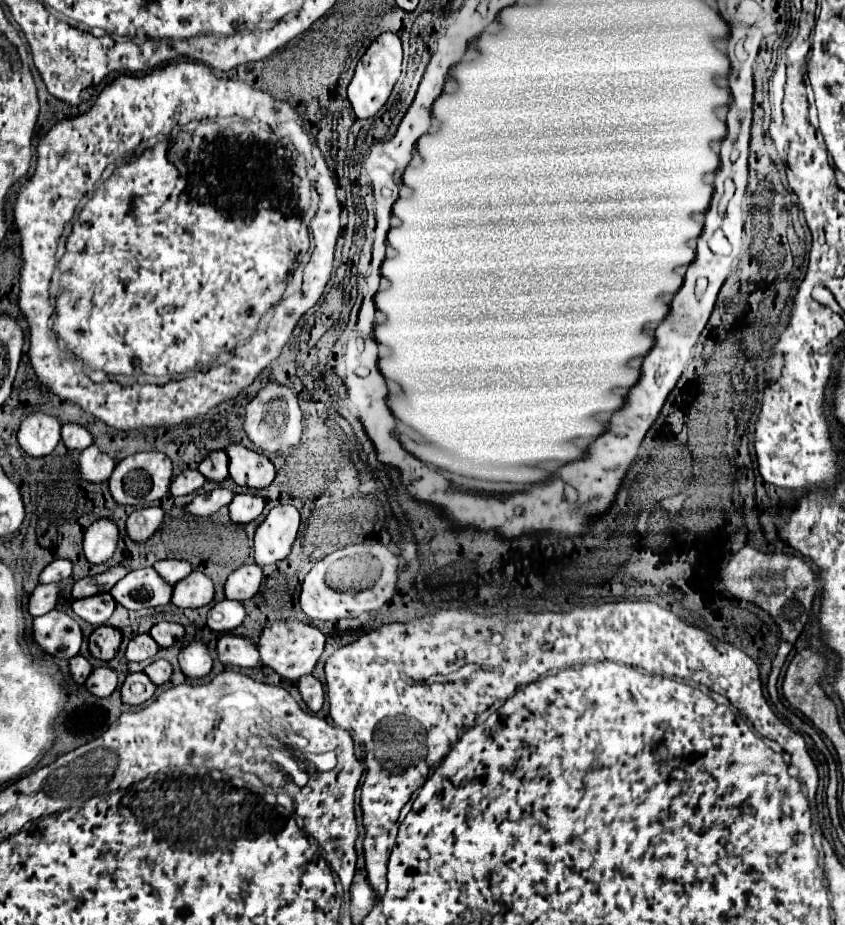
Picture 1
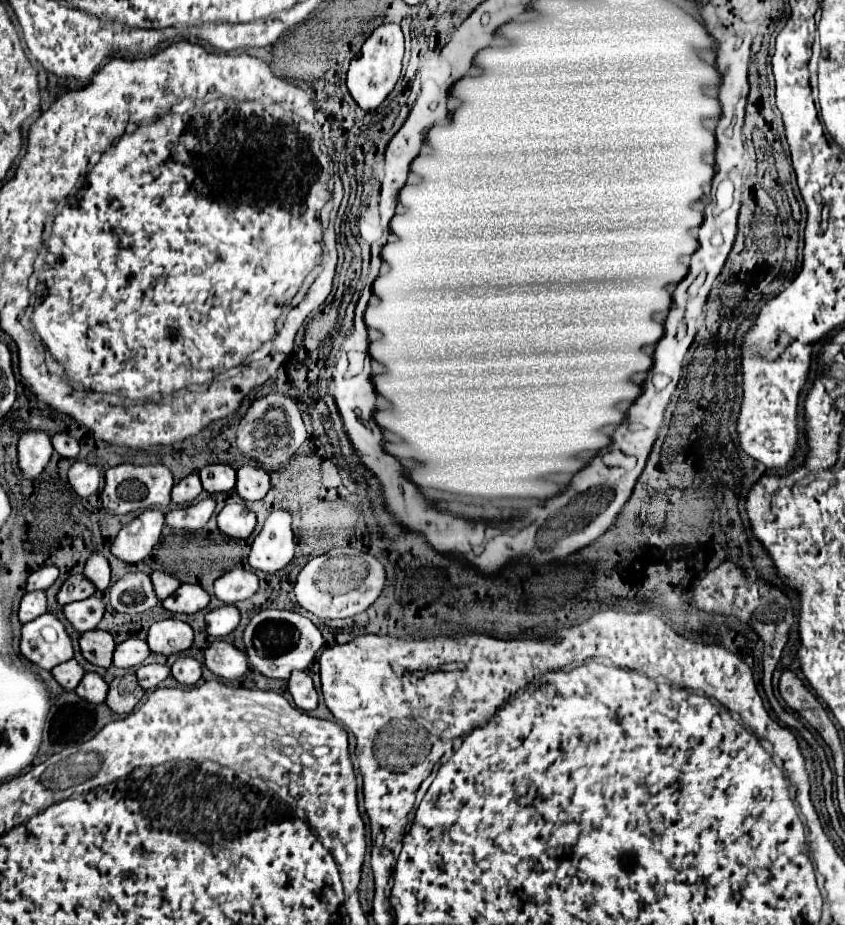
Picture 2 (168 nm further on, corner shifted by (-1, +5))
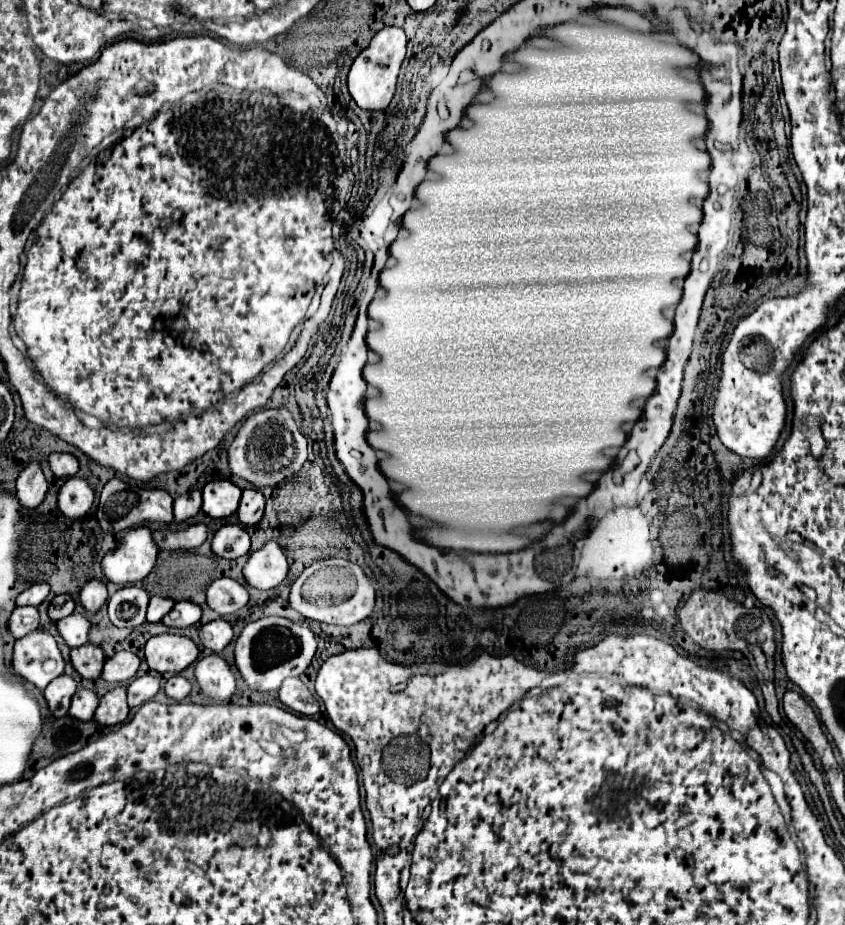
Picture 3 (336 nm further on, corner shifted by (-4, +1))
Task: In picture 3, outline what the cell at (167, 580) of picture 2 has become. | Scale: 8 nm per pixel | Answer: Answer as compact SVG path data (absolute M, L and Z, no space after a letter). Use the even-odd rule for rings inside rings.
M154 595L154 597L150 597L150 605L148 605L148 615L146 615L146 619L148 619L150 623L160 621L172 607L174 607L174 601L172 601L170 597Z

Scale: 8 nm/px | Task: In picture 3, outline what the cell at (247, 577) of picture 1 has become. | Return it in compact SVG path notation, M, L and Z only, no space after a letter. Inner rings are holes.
M230 577L212 581L212 585L206 591L206 601L218 615L230 615L238 611L248 603L248 599L250 595L246 587Z

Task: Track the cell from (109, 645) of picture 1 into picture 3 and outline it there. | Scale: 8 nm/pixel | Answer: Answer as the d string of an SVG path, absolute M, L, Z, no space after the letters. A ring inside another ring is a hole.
M86 643L84 647L76 647L70 653L70 661L74 669L86 679L98 679L102 675L102 667L106 663L106 653L102 647Z

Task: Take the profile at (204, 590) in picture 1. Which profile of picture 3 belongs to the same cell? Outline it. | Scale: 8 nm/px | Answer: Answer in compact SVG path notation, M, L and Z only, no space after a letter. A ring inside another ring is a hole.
M178 601L170 613L162 617L162 623L168 627L188 627L198 623L202 617L202 607L192 601Z

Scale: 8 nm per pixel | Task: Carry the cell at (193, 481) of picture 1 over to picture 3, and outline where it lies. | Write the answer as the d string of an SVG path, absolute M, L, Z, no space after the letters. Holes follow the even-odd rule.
M198 489L180 495L174 499L174 521L186 521L190 517L194 517L202 507L202 493Z

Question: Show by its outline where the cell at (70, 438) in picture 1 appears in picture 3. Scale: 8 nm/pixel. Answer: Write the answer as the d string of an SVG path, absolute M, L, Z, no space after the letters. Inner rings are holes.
M50 453L50 467L56 477L72 477L78 471L78 459L72 453Z

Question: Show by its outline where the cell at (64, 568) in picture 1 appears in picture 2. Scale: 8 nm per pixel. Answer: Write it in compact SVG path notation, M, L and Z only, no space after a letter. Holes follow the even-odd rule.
M41 567L29 575L25 591L45 591L57 581L57 577L59 577L57 567Z

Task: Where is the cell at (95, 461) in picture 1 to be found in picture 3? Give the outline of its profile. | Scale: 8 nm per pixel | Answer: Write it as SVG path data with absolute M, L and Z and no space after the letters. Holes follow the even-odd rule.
M74 475L62 485L58 493L58 509L70 519L78 519L90 511L90 507L94 505L94 497L96 493L90 483Z

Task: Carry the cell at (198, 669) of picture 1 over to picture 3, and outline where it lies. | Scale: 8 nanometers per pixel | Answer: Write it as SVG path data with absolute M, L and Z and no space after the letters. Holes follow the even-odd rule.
M174 675L166 683L166 695L174 701L184 701L190 695L190 691L192 691L192 683L182 675Z

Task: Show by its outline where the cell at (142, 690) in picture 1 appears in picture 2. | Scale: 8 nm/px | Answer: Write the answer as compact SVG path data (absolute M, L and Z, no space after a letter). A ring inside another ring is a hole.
M127 673L123 677L115 677L109 683L105 703L109 709L113 709L113 713L127 715L133 711L133 707L139 703L141 697L143 697L143 689L139 687L137 677L133 673Z

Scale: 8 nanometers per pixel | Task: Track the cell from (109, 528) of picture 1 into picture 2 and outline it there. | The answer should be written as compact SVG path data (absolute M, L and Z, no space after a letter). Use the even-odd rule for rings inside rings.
M91 555L83 575L97 587L97 591L105 591L109 587L109 563L103 555Z

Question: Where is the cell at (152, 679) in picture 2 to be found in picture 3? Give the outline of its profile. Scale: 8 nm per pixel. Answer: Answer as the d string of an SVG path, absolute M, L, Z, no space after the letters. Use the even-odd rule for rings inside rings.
M142 675L138 679L134 679L128 685L128 705L130 707L138 707L146 701L150 701L160 689L160 679L156 675Z

